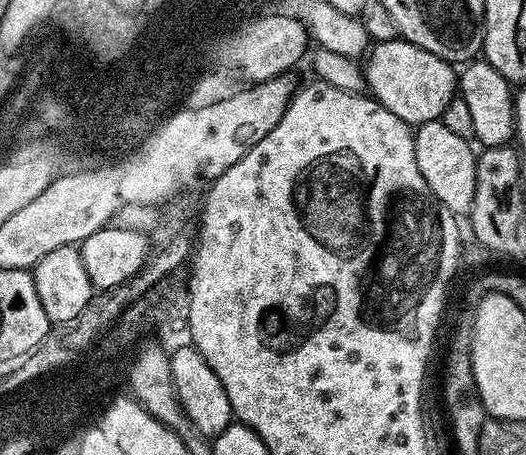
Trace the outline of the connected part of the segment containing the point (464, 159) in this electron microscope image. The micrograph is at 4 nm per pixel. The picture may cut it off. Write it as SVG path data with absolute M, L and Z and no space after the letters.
M441 120L426 122L423 126L417 127L414 130L414 143L416 144L416 164L420 167L420 176L428 180L430 193L455 216L469 215L476 196L476 164L478 163L478 154L470 147L471 143L467 139L456 136L450 129L444 128Z

